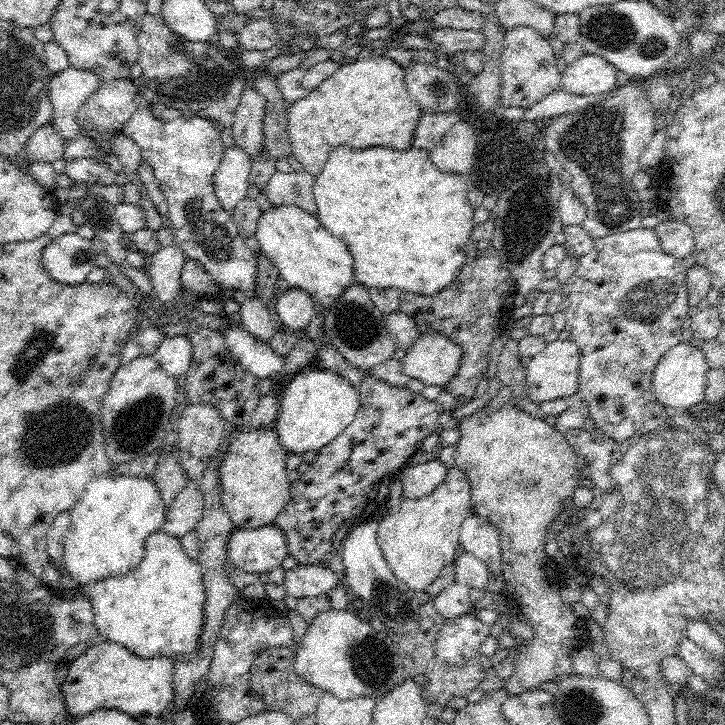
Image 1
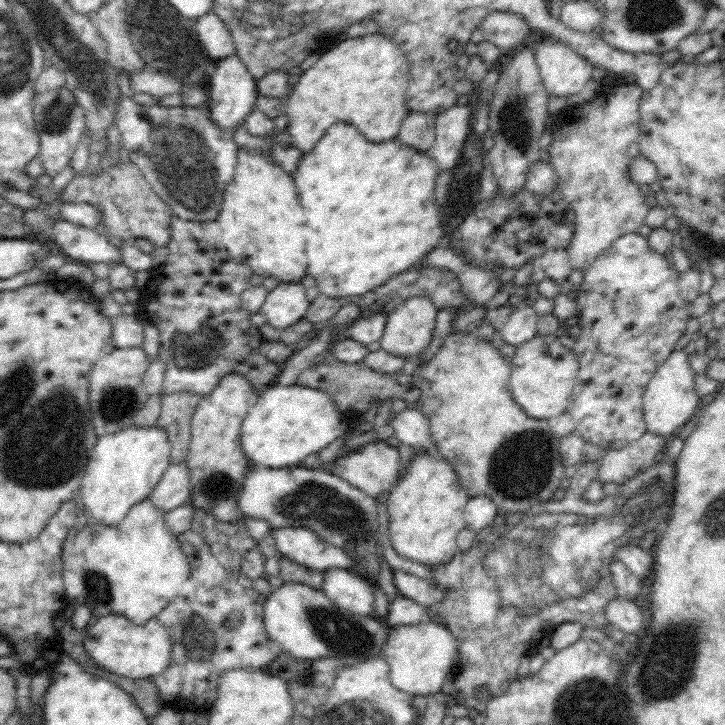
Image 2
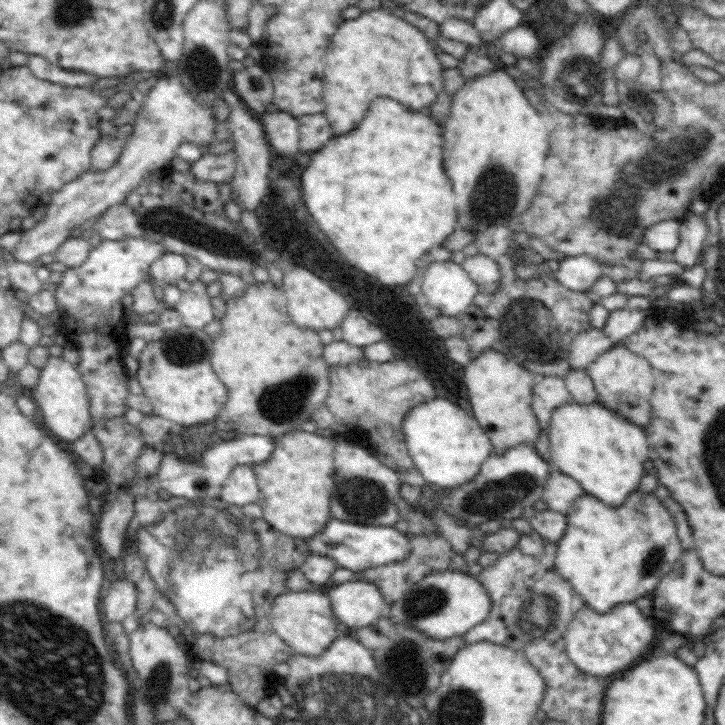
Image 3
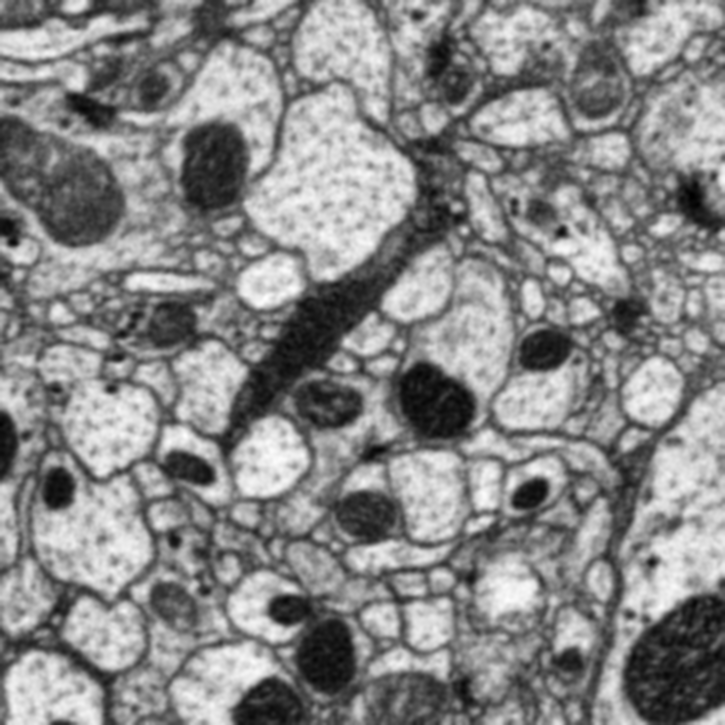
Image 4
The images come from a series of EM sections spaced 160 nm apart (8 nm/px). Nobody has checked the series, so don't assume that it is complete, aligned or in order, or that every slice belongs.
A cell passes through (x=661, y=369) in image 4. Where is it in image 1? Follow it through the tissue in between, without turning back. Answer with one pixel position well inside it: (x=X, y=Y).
(x=679, y=379)

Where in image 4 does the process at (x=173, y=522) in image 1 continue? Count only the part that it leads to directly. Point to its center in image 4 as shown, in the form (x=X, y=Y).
(x=152, y=481)

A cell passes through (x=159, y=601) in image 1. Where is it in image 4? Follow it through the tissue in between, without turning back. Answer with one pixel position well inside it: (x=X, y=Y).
(x=96, y=536)

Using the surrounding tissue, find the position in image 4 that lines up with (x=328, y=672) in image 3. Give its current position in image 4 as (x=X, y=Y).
(x=404, y=680)

